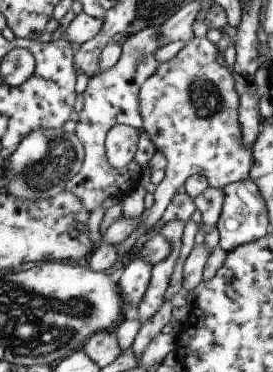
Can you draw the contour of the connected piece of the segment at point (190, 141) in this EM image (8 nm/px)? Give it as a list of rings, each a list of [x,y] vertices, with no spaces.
[[[192,37],[190,41],[184,42],[184,47],[165,63],[159,63],[153,75],[140,85],[138,91],[138,108],[140,117],[142,117],[142,129],[148,133],[155,151],[160,151],[166,158],[166,167],[164,167],[164,178],[153,193],[153,203],[150,209],[146,209],[140,215],[138,229],[124,239],[120,245],[117,245],[116,263],[106,272],[111,278],[117,279],[120,269],[123,265],[120,259],[130,251],[136,239],[146,233],[146,229],[155,228],[160,224],[162,213],[170,204],[170,199],[176,195],[178,188],[183,185],[190,175],[200,175],[208,181],[209,187],[224,188],[232,182],[242,181],[248,178],[250,167],[254,163],[252,145],[244,145],[242,141],[242,131],[238,125],[238,95],[234,90],[234,81],[231,73],[228,73],[226,67],[221,67],[216,63],[217,47],[210,43],[205,37]]]

